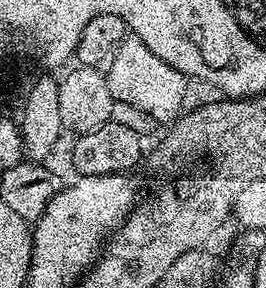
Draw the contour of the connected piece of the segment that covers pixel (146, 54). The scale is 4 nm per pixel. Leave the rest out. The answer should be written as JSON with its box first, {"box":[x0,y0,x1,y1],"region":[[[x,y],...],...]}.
{"box":[106,36,190,135],"region":[[[138,36],[125,37],[114,55],[114,63],[106,70],[106,76],[114,100],[111,121],[130,127],[130,131],[147,135],[156,121],[175,122],[185,108],[184,92],[190,85],[189,78],[170,63],[158,59],[158,55],[154,55]]]}

